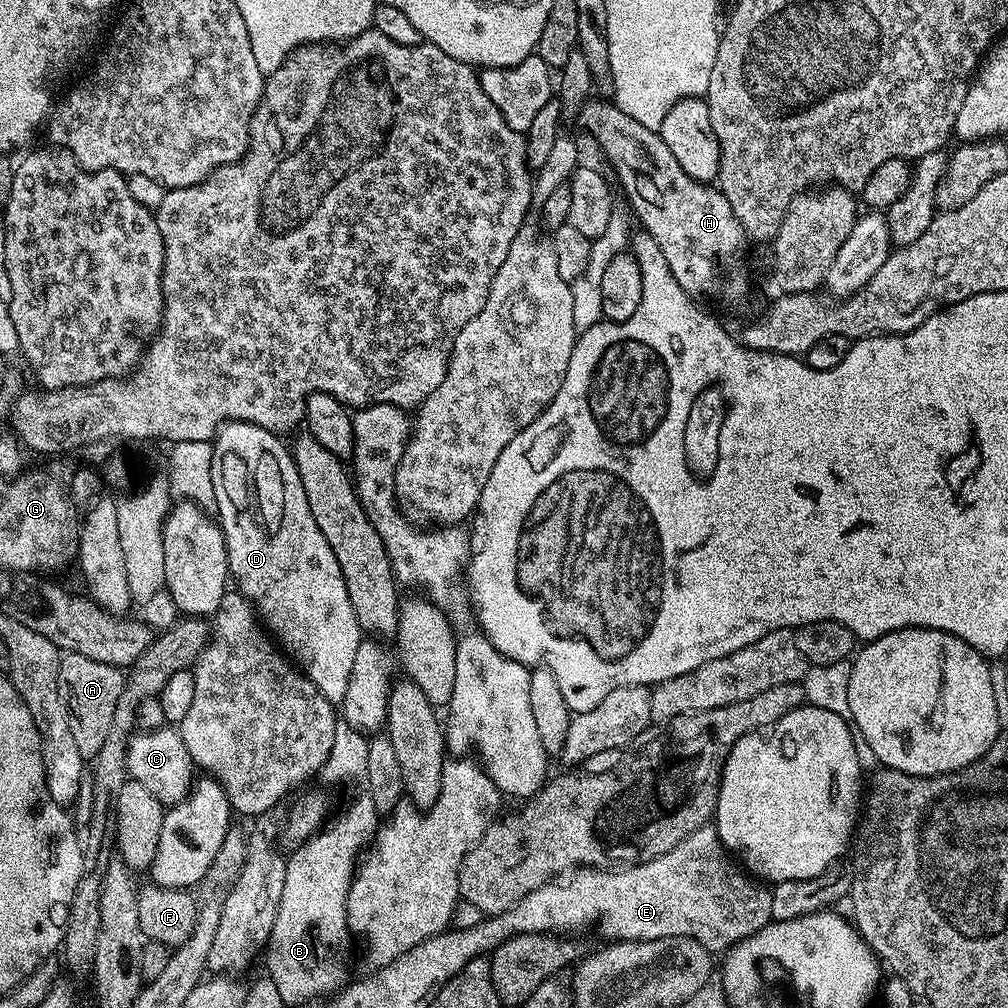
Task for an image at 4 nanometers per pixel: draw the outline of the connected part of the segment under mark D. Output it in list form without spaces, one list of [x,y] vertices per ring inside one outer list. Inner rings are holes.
[[[230,420],[220,427],[210,444],[212,480],[214,498],[216,499],[214,512],[218,517],[220,529],[224,532],[224,545],[228,551],[228,574],[234,581],[240,595],[252,603],[263,627],[275,637],[279,647],[299,665],[304,675],[310,678],[310,682],[314,682],[314,686],[318,686],[318,690],[333,706],[340,706],[343,705],[346,698],[346,686],[350,682],[350,670],[354,670],[354,658],[358,654],[362,629],[354,614],[354,606],[350,606],[350,594],[346,594],[346,578],[342,578],[338,558],[334,558],[334,550],[330,550],[330,542],[326,542],[326,538],[322,538],[322,530],[318,530],[318,522],[314,522],[314,514],[310,514],[310,502],[306,502],[306,490],[302,490],[302,478],[298,478],[298,470],[296,463],[292,461],[289,445],[283,444],[280,440],[283,439],[277,433],[266,430],[262,426],[247,424],[241,420]]]

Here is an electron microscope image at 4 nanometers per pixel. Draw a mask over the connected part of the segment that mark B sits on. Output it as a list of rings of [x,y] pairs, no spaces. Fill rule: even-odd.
[[[367,792],[360,793],[336,820],[329,821],[328,827],[316,832],[310,839],[297,845],[293,854],[287,857],[285,887],[282,889],[282,901],[279,903],[279,914],[266,946],[266,974],[274,982],[285,1005],[292,1006],[296,1002],[308,1000],[316,995],[331,995],[344,982],[344,972],[336,958],[335,948],[349,939],[348,915],[346,902],[352,876],[355,872],[360,851],[375,837],[380,825],[380,814],[374,808]]]

